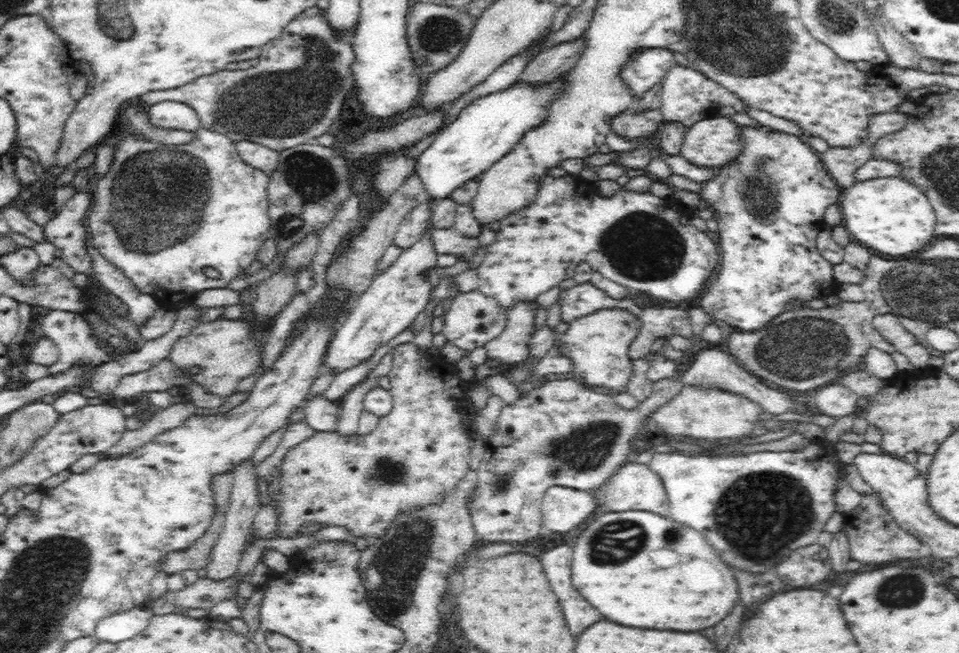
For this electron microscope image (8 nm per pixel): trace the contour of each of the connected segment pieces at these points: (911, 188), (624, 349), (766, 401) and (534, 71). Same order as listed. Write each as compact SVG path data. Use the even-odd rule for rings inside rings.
M899 176L858 181L848 188L841 188L838 205L846 230L860 244L870 246L880 254L892 250L892 256L902 256L932 242L932 206L916 186Z
M619 308L598 310L570 322L567 331L557 334L557 338L569 348L568 356L572 360L574 380L588 388L604 387L608 391L625 392L632 372L629 346L641 326L642 321L638 316Z
M703 349L698 352L694 358L694 362L688 370L680 372L677 375L684 385L692 385L706 388L716 388L733 392L740 395L746 395L748 399L756 401L762 410L770 414L784 414L784 412L792 411L796 413L806 413L808 415L815 415L810 412L810 408L804 408L804 405L799 401L790 399L785 393L772 389L764 385L757 374L749 373L745 368L739 365L731 354L726 354L722 350L706 350Z
M581 36L574 42L556 44L554 48L544 50L538 57L529 61L516 83L522 81L535 87L562 76L580 59L585 46L585 40Z

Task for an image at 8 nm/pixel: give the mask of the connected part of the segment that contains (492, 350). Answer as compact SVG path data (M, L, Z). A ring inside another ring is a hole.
M518 302L506 309L506 326L496 338L485 344L488 359L496 359L503 368L527 365L529 340L536 332L534 316L538 306L535 302Z

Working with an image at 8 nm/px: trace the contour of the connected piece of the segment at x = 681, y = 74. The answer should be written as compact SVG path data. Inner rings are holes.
M676 64L664 75L661 84L662 106L659 110L664 123L680 123L689 129L704 118L732 117L747 112L747 105L741 98L695 68Z

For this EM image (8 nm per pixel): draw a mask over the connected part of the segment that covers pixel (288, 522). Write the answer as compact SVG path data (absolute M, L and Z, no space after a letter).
M407 342L396 346L391 350L391 357L393 360L392 369L388 372L389 391L393 396L392 410L383 417L379 418L376 428L364 435L358 435L357 433L344 436L338 431L334 432L317 432L312 437L292 446L280 466L280 500L279 505L275 512L276 527L278 527L278 533L275 538L296 538L301 528L308 525L324 525L324 527L339 526L345 528L350 534L354 534L358 538L367 538L370 541L382 536L389 530L390 524L396 521L398 516L403 513L408 513L409 510L414 508L422 508L422 506L428 506L428 504L437 504L440 500L444 499L446 492L454 490L456 484L462 481L462 478L466 477L466 473L469 471L469 458L471 456L470 450L470 431L466 430L461 424L461 410L464 408L465 393L471 383L462 381L458 375L458 370L454 363L447 363L441 357L434 357L426 355L426 350L421 350L416 344Z

